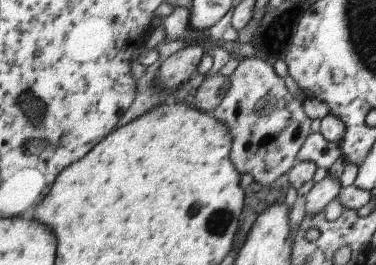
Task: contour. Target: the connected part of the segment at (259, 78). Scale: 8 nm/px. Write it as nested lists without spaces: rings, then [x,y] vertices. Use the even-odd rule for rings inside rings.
[[[246,57],[229,78],[230,88],[212,114],[232,136],[232,164],[240,175],[250,174],[260,184],[272,184],[298,162],[298,151],[311,133],[311,118],[306,116],[303,102],[276,75],[271,61]]]

